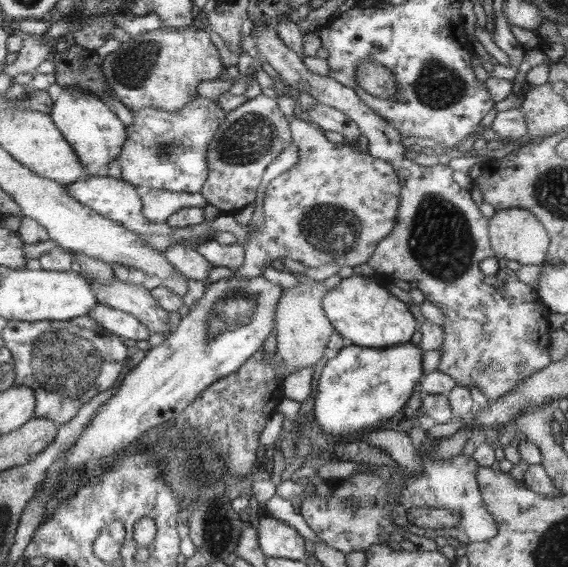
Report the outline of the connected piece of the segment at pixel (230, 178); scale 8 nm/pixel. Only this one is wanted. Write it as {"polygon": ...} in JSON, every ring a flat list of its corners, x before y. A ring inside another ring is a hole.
{"polygon":[[261,93,255,98,247,100,236,109,227,112,222,124,218,126,214,140,210,142,208,155,210,174,200,194,204,196,209,205,217,207,221,213,241,211,255,203,257,189,263,180,267,166,290,144,292,144,292,134,289,120,279,108,277,99]]}

